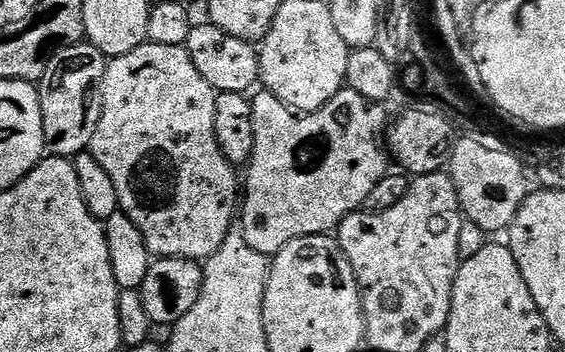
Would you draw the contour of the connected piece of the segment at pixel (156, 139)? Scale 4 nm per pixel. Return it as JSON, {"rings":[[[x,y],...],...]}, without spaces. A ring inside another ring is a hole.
{"rings":[[[149,41],[144,45],[135,47],[135,51],[127,51],[127,55],[119,55],[112,58],[105,66],[103,75],[103,87],[101,88],[101,114],[99,115],[99,127],[95,127],[95,135],[91,139],[88,152],[111,175],[111,183],[115,183],[115,191],[119,195],[121,204],[120,212],[126,213],[143,231],[143,239],[147,243],[150,253],[154,258],[174,257],[175,259],[191,259],[198,263],[204,263],[219,247],[223,247],[223,239],[229,237],[229,230],[234,228],[235,218],[239,213],[239,173],[233,164],[223,155],[219,147],[219,139],[215,139],[215,99],[217,90],[199,75],[199,67],[191,59],[189,50],[185,46],[163,47],[159,43]]]}

